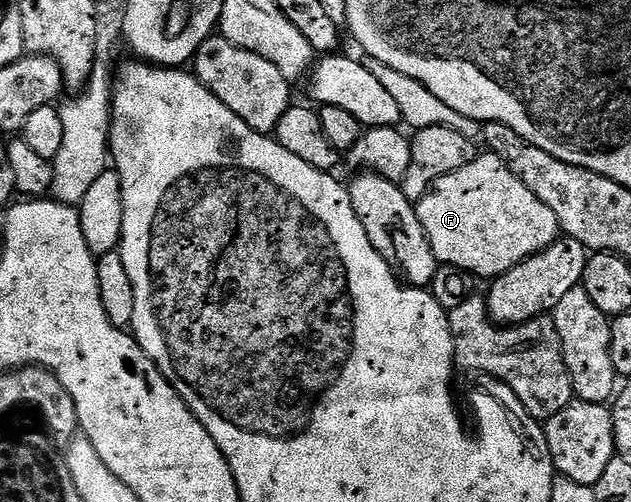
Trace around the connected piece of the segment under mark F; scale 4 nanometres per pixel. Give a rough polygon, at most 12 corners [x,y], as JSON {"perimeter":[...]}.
{"perimeter":[[501,157],[418,200],[440,264],[487,281],[561,235]]}

